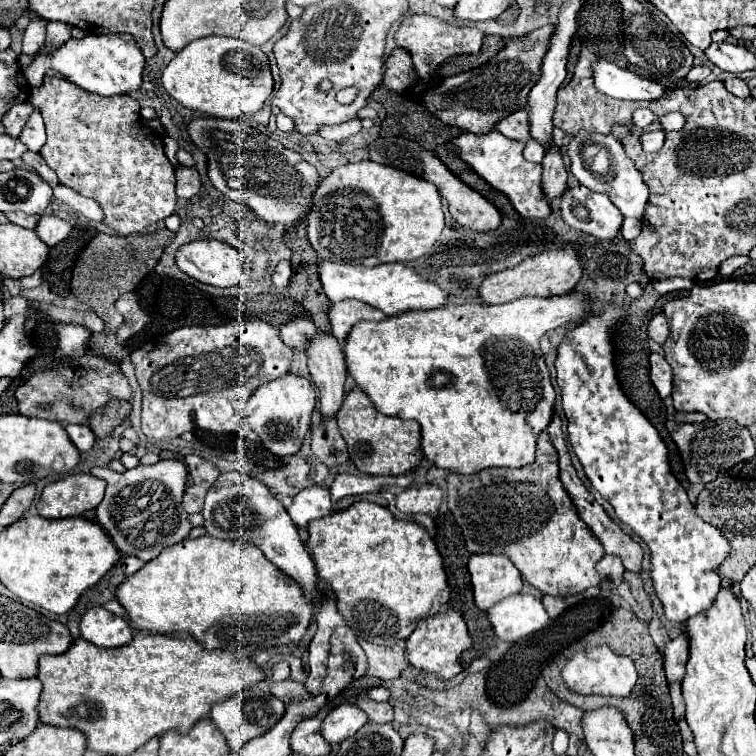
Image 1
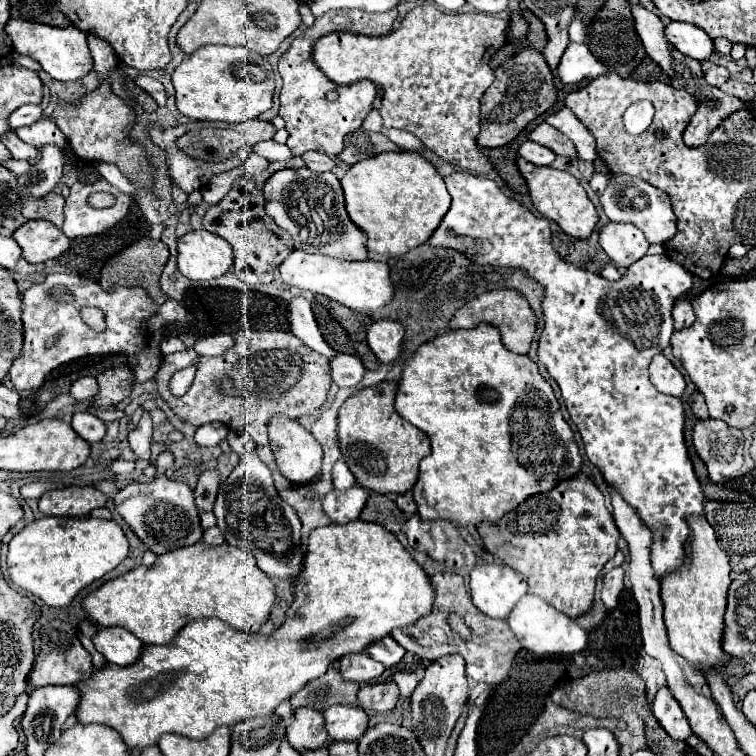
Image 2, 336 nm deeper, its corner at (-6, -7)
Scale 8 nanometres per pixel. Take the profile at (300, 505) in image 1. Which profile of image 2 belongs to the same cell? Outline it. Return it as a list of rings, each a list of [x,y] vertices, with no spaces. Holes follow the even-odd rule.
[[[357,486],[357,488],[349,488],[345,492],[335,492],[331,490],[323,500],[321,500],[321,506],[323,506],[323,512],[327,514],[327,518],[335,524],[345,524],[345,522],[351,522],[351,520],[357,520],[359,518],[359,512],[361,508],[365,506],[365,500],[367,500],[367,490]]]

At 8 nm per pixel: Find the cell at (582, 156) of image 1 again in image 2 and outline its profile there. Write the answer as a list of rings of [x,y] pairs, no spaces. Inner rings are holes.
[[[599,158],[595,160],[595,172],[605,174],[609,178],[607,188],[605,188],[605,192],[599,198],[599,202],[601,202],[601,206],[603,206],[603,210],[605,210],[605,214],[607,214],[609,220],[635,224],[639,230],[643,230],[645,238],[651,244],[663,244],[663,242],[667,242],[673,236],[673,232],[677,230],[677,226],[675,226],[675,214],[671,210],[671,200],[669,200],[669,196],[663,190],[651,186],[649,182],[645,182],[645,180],[641,180],[637,176],[611,174],[607,170],[607,166]]]

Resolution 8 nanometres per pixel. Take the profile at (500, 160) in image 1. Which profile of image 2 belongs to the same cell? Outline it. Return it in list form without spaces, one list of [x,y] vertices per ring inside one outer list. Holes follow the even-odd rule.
[[[517,158],[517,168],[527,182],[531,202],[539,214],[557,222],[559,228],[571,236],[589,238],[589,234],[593,232],[593,228],[597,224],[597,212],[575,176],[571,176],[565,170],[557,170],[557,168],[549,168],[549,166],[547,168],[533,166],[531,162],[527,162],[523,158]]]

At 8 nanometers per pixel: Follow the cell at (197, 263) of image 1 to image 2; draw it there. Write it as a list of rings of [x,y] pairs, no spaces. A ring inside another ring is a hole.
[[[193,230],[179,238],[177,268],[189,280],[221,278],[233,264],[233,248],[207,230]]]

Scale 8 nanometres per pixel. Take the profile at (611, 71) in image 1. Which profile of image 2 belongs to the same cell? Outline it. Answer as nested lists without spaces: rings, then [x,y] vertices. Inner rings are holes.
[[[569,44],[557,70],[559,70],[559,78],[563,84],[595,80],[609,72],[607,66],[599,62],[585,44]]]

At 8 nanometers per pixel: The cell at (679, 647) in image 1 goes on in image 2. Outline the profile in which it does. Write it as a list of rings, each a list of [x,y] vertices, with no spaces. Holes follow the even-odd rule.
[[[663,686],[657,690],[653,698],[653,716],[659,720],[659,724],[667,730],[667,734],[675,740],[687,740],[691,734],[687,716],[681,712],[677,700],[669,696],[669,686]]]

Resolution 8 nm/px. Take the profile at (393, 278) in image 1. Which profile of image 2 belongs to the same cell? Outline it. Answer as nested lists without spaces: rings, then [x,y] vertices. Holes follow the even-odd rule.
[[[293,250],[285,262],[279,266],[281,278],[285,284],[295,286],[299,290],[309,290],[313,294],[323,294],[355,312],[369,314],[373,310],[379,310],[387,306],[393,296],[395,288],[389,278],[389,266],[387,262],[381,260],[353,260],[353,262],[343,262],[339,258],[329,258],[321,254],[307,254],[301,250]]]

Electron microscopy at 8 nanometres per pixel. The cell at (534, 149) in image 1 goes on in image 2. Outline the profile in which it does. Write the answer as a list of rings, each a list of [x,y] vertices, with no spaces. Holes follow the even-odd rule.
[[[531,140],[523,142],[523,146],[519,148],[519,156],[523,156],[527,162],[533,162],[535,166],[551,166],[551,162],[555,160],[555,154],[549,148]]]

